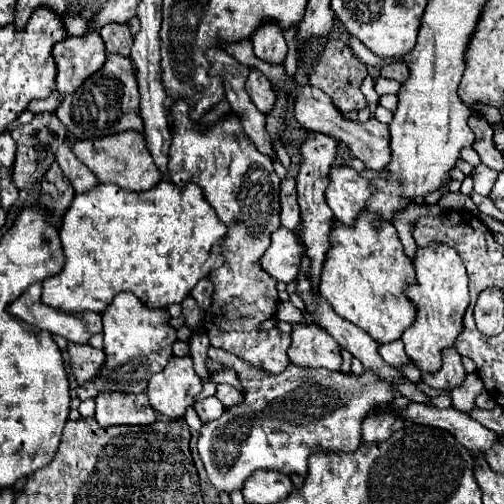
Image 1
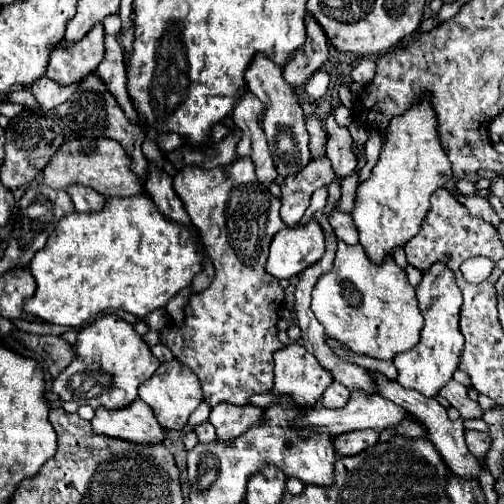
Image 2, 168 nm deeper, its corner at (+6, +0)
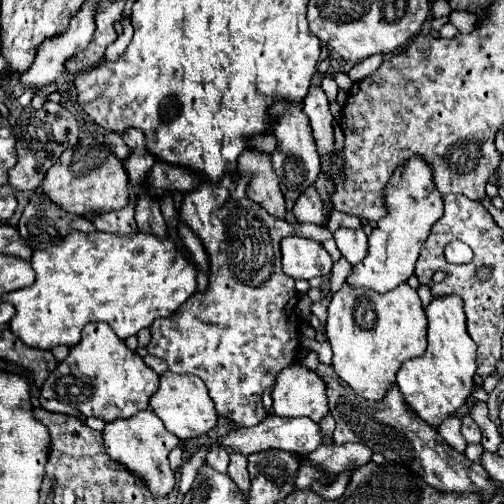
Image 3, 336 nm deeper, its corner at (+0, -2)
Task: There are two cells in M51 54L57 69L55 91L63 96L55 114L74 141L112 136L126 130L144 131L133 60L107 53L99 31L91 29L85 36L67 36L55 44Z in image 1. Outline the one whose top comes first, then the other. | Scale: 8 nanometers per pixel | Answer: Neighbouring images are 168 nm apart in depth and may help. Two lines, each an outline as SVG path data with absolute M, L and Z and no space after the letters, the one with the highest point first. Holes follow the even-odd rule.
M97 30L85 36L67 36L52 48L56 63L55 91L63 97L74 94L94 72L102 69L107 58L104 41Z
M107 53L102 69L91 74L74 94L63 97L55 114L74 141L112 136L126 130L144 131L144 121L139 114L140 91L132 61L130 57Z

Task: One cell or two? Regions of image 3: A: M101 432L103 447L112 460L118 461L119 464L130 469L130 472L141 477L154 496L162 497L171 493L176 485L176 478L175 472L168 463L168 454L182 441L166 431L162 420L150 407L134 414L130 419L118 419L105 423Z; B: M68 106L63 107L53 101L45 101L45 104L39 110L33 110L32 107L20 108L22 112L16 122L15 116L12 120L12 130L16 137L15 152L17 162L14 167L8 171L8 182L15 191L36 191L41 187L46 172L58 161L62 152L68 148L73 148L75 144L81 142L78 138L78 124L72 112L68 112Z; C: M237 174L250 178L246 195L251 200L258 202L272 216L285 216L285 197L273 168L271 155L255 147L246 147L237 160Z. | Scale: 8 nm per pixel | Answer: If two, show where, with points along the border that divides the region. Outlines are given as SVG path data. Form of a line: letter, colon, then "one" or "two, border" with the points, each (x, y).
A: one
B: one
C: one

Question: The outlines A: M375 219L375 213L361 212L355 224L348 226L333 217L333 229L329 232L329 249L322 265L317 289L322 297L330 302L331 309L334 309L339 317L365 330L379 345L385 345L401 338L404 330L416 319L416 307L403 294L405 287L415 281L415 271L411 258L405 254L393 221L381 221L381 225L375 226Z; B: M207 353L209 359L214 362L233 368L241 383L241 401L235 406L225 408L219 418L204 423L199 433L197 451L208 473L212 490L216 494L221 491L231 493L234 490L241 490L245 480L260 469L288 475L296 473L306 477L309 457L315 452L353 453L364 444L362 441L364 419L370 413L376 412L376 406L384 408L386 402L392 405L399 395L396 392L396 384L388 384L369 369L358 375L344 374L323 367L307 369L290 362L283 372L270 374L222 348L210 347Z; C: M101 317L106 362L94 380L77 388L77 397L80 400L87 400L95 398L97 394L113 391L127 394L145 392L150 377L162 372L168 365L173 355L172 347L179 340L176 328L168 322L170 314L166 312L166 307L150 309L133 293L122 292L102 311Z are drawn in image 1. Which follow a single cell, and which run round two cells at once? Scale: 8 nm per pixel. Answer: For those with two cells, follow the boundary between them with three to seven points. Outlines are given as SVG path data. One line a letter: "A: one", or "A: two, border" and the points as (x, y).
A: one
B: one
C: one

